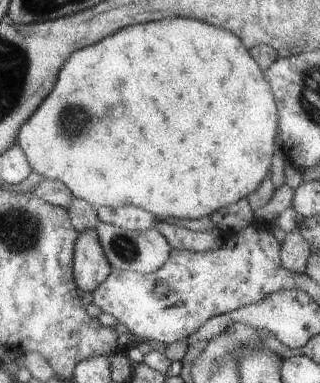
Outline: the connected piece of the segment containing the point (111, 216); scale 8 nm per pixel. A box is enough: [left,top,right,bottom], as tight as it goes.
[96,205,157,231]

